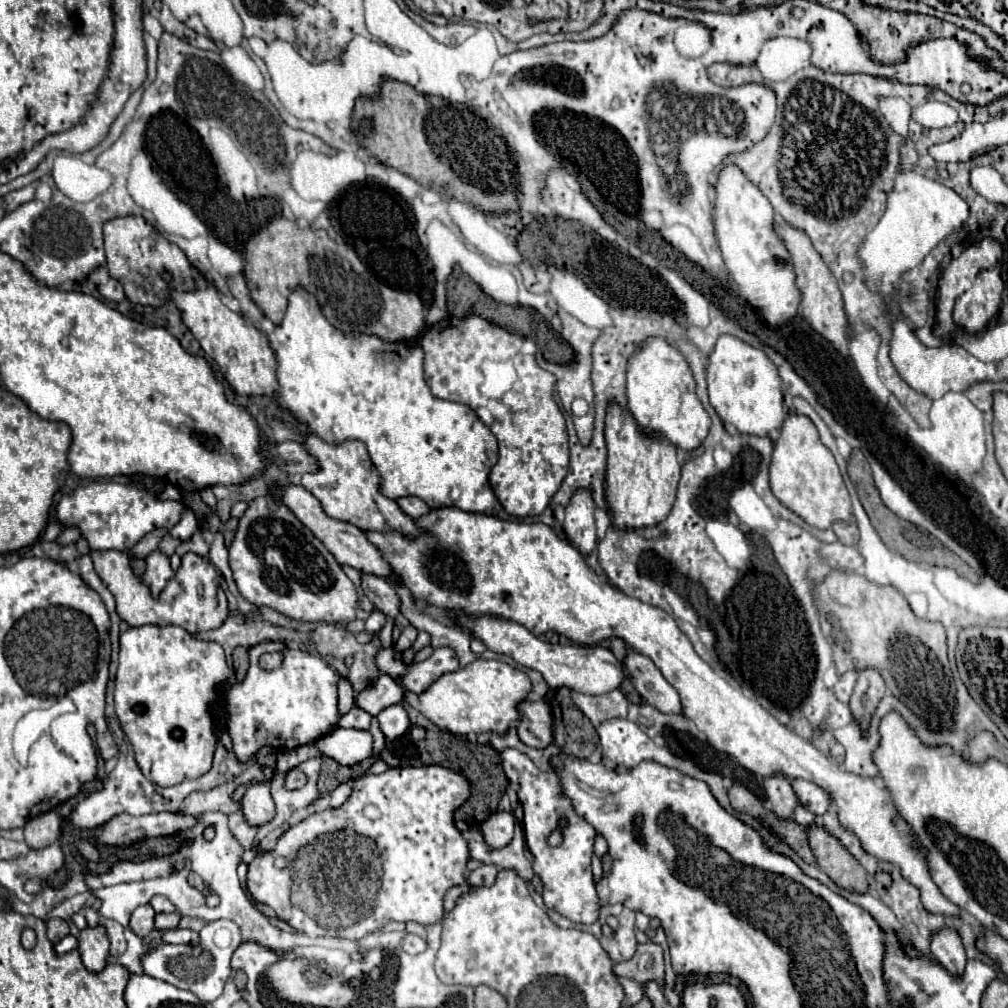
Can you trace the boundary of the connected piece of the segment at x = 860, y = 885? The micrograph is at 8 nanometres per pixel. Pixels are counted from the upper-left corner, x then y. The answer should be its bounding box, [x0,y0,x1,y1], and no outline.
[808,826,868,894]

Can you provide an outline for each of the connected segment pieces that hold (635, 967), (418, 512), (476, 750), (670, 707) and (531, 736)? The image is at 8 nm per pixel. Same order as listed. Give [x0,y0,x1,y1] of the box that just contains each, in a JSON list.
[[614,944,664,986],[398,498,430,518],[386,726,508,824],[624,650,682,714],[518,700,552,750]]

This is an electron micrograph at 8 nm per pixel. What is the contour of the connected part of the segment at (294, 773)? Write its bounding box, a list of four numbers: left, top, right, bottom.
[286,768,306,790]

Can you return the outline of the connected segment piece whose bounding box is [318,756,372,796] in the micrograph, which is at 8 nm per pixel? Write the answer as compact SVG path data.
M324 756L322 758L322 776L320 776L320 782L318 782L322 796L328 794L330 790L334 790L340 782L348 782L348 780L352 780L356 776L362 776L370 764L372 764L372 758L366 760L366 762L362 762L362 764L346 768L346 766L336 764L332 758Z

